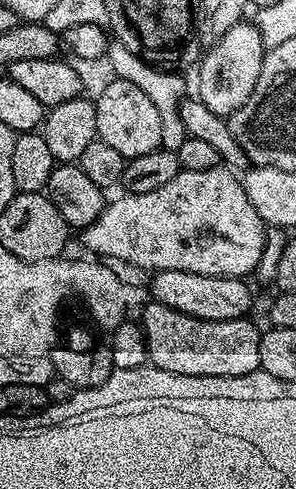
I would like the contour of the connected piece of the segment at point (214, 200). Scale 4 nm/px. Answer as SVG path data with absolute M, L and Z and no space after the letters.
M224 165L211 168L207 172L191 172L190 170L181 170L173 180L164 184L163 187L157 188L153 192L143 192L142 194L122 193L122 198L117 198L106 205L105 210L95 220L95 224L84 227L80 231L81 242L90 250L90 255L100 256L102 259L107 256L119 256L119 260L127 260L127 264L135 264L139 268L150 272L158 270L178 270L179 272L195 272L203 276L223 276L224 278L245 278L261 262L261 257L265 254L265 230L267 223L251 208L251 200L247 200L242 179L234 171L226 168Z

